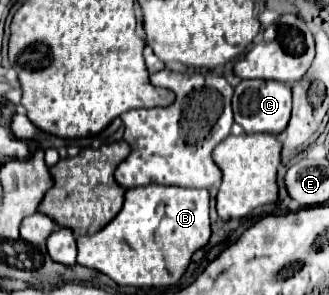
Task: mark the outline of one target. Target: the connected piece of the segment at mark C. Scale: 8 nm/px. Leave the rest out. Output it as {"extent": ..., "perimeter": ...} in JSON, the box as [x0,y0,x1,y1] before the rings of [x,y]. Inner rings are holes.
{"extent":[232,81,292,135],"perimeter":[[[240,81],[238,87],[234,89],[234,99],[232,99],[232,109],[234,109],[234,121],[242,125],[244,133],[272,133],[278,135],[284,131],[290,119],[290,109],[292,109],[292,95],[290,87],[278,81]]]}

